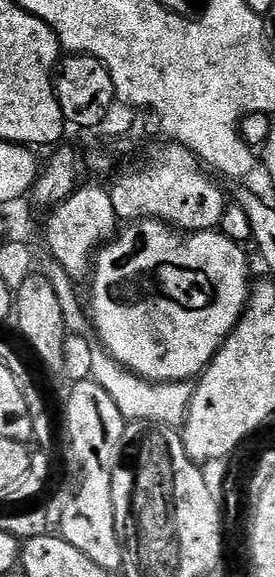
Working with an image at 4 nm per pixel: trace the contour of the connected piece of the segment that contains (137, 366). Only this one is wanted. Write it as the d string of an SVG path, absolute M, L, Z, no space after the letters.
M149 219L127 224L97 250L92 261L90 317L102 340L101 348L146 381L189 382L197 378L217 355L246 309L252 276L242 249L245 248L239 242L228 239L220 231L184 233L163 221Z

